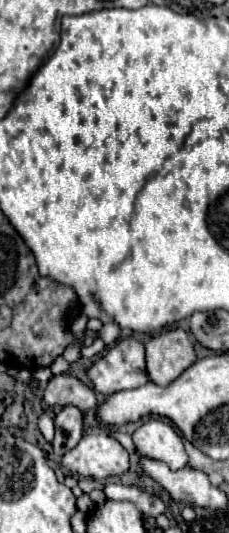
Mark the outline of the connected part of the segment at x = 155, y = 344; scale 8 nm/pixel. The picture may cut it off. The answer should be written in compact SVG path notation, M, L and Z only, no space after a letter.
M182 328L166 330L146 342L146 370L152 382L166 386L196 362L194 342Z

